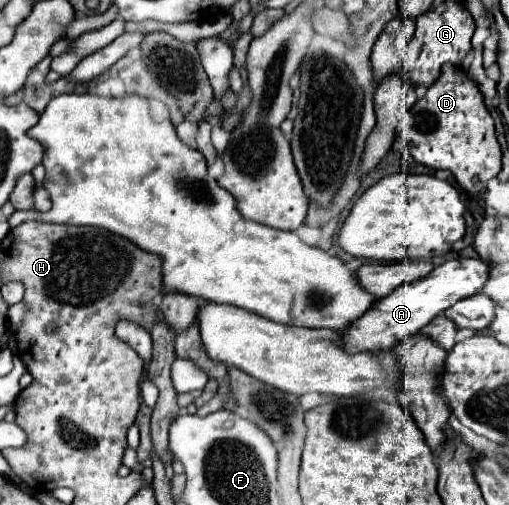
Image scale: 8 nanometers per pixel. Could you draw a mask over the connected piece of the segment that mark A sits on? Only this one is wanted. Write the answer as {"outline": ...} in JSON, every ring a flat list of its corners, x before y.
{"outline":[[451,259,445,261,443,265,435,267,427,277,413,281,411,285,401,285,399,289,395,289,395,293,377,299,373,303,373,307,359,317,359,321,351,323,343,333,347,333,347,345,351,345,351,349,381,349,381,351,391,351,398,342,398,339,405,339,413,333,417,333,419,329,423,329,423,325,427,325,431,319,435,319,439,313,443,313,445,309,453,307,457,301,467,299,475,293,479,293,487,279,491,275,491,265,487,265,487,261,483,259]]}

